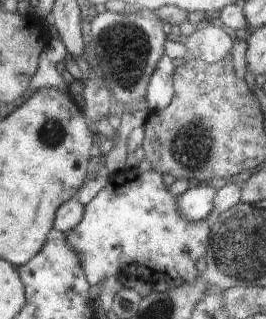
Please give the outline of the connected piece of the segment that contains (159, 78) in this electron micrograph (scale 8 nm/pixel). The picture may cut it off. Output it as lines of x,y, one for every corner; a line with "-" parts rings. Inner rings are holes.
168,55
161,57
151,73
147,88
147,106
151,112
163,110
174,95
174,61

